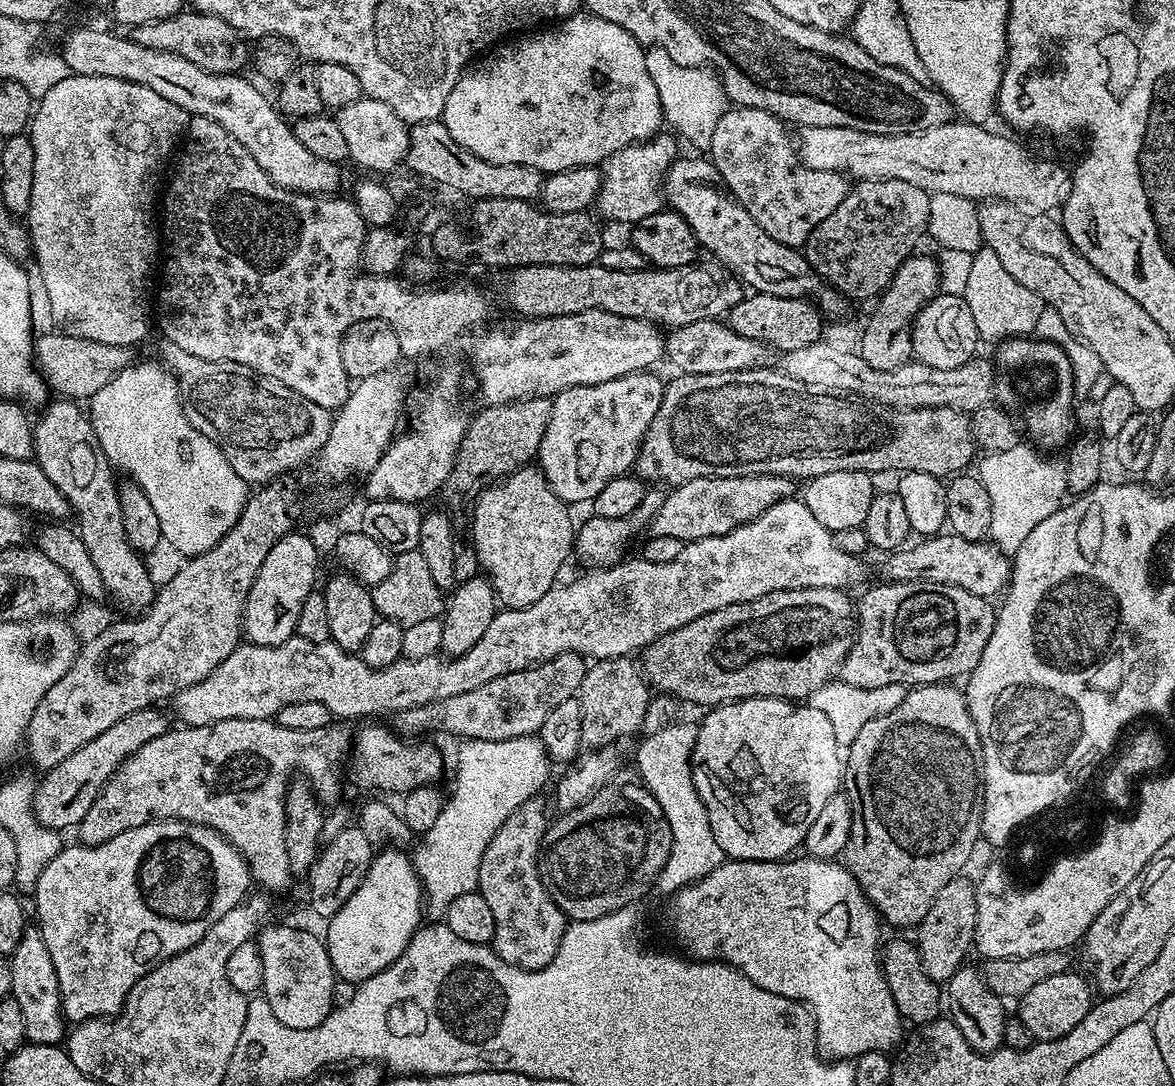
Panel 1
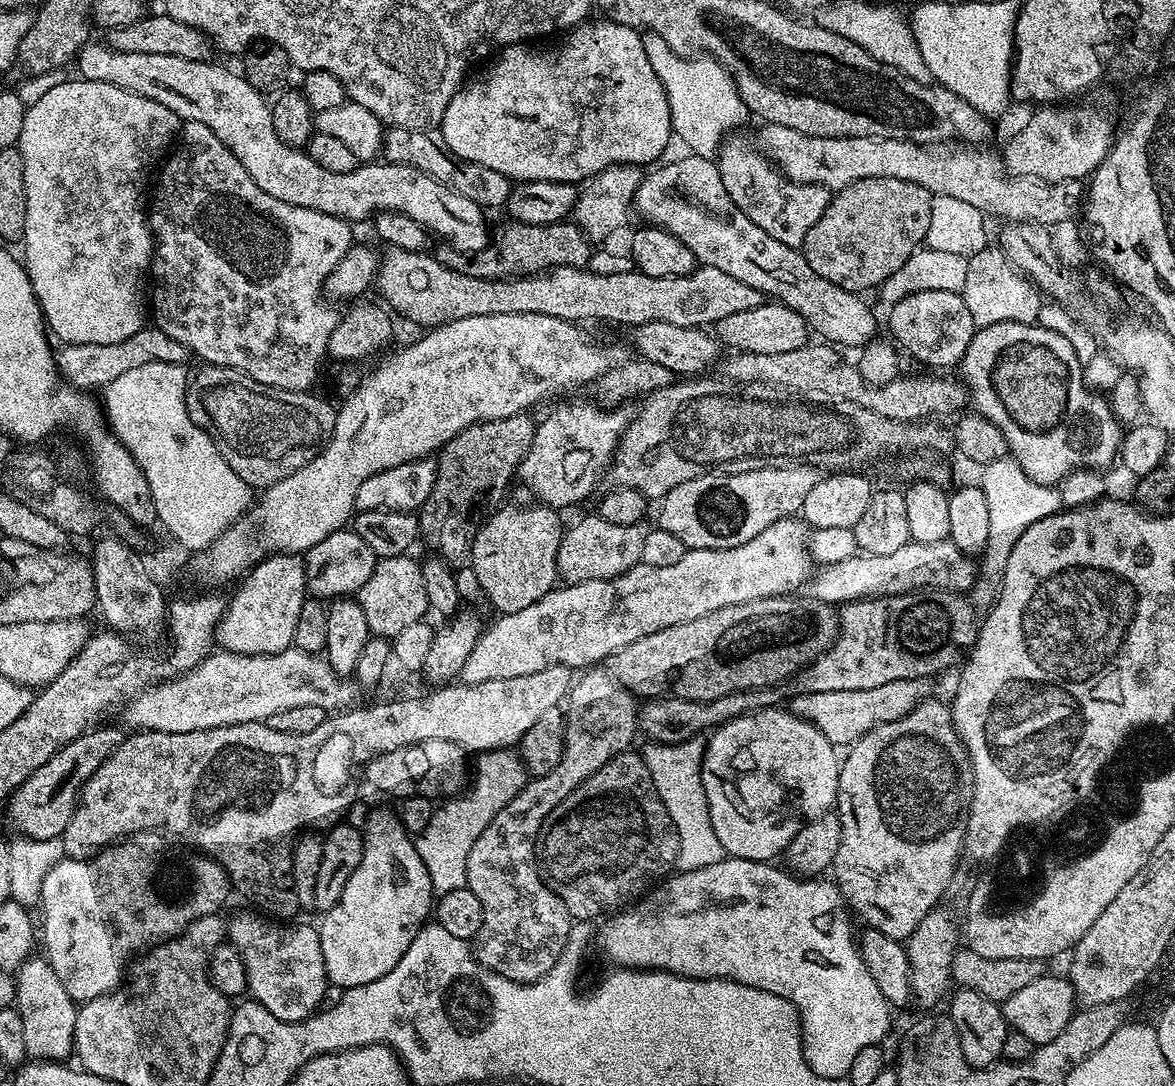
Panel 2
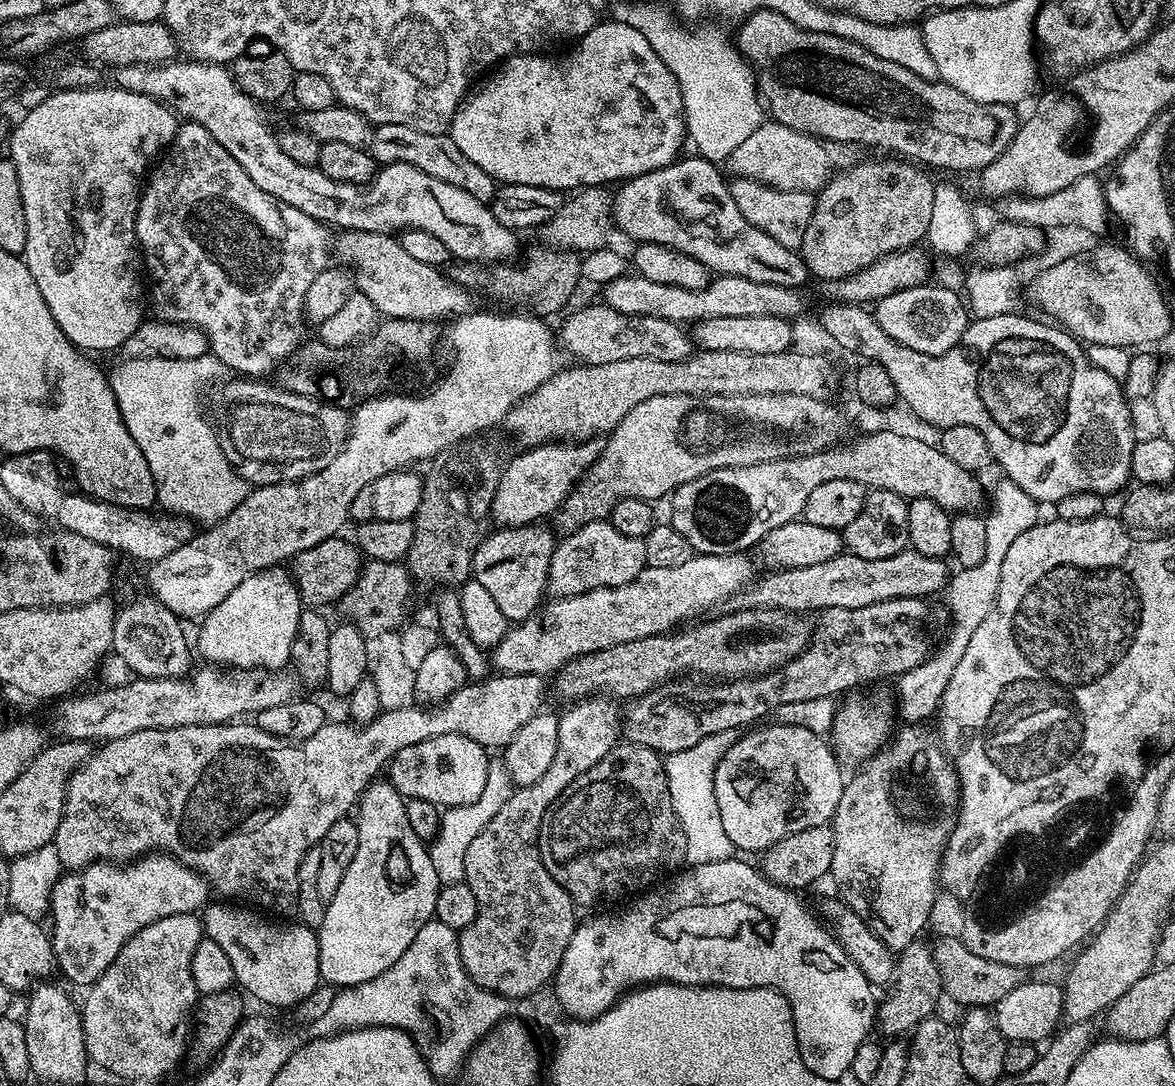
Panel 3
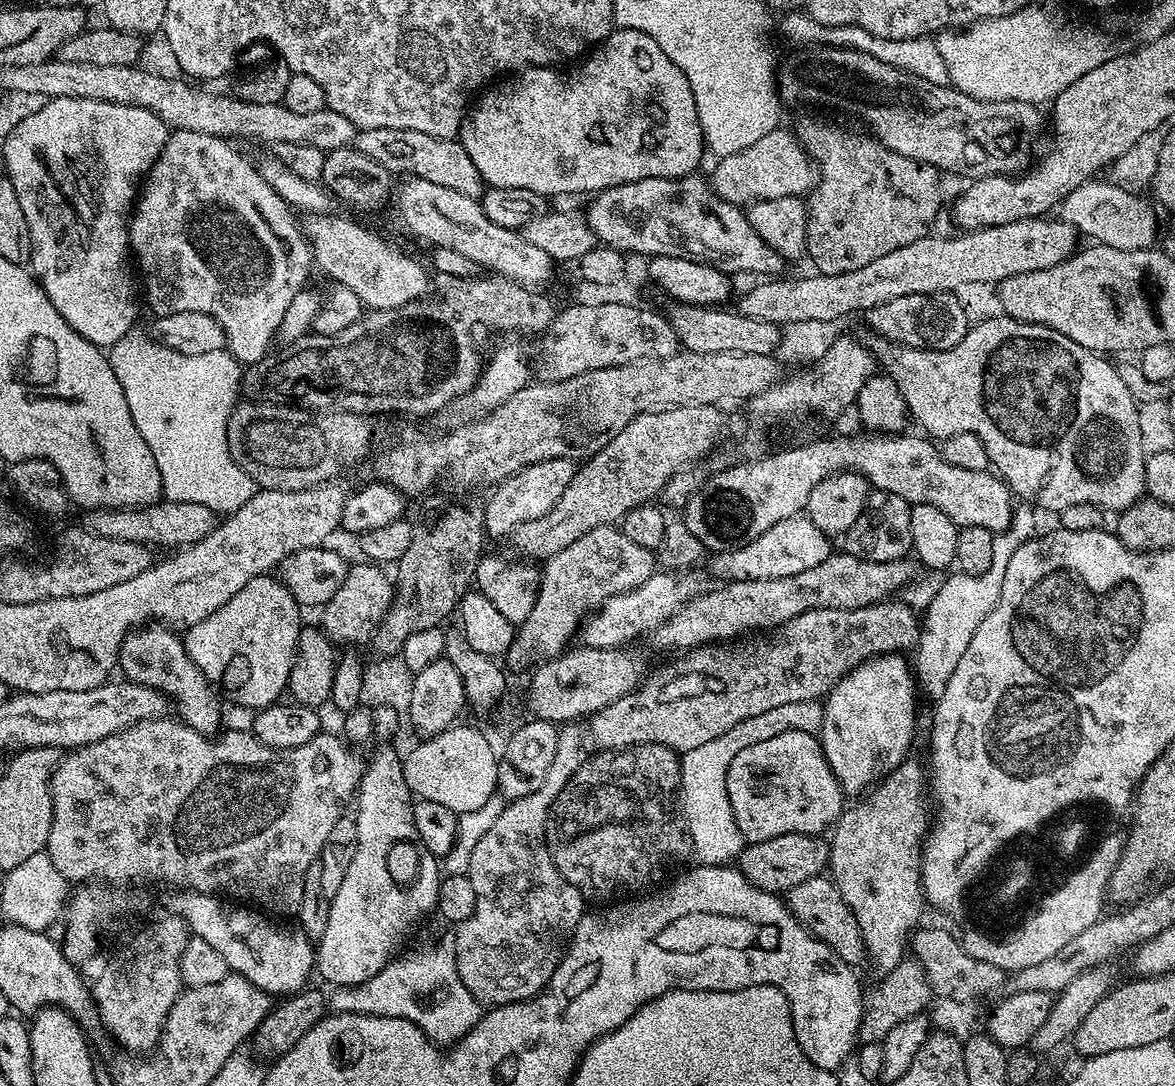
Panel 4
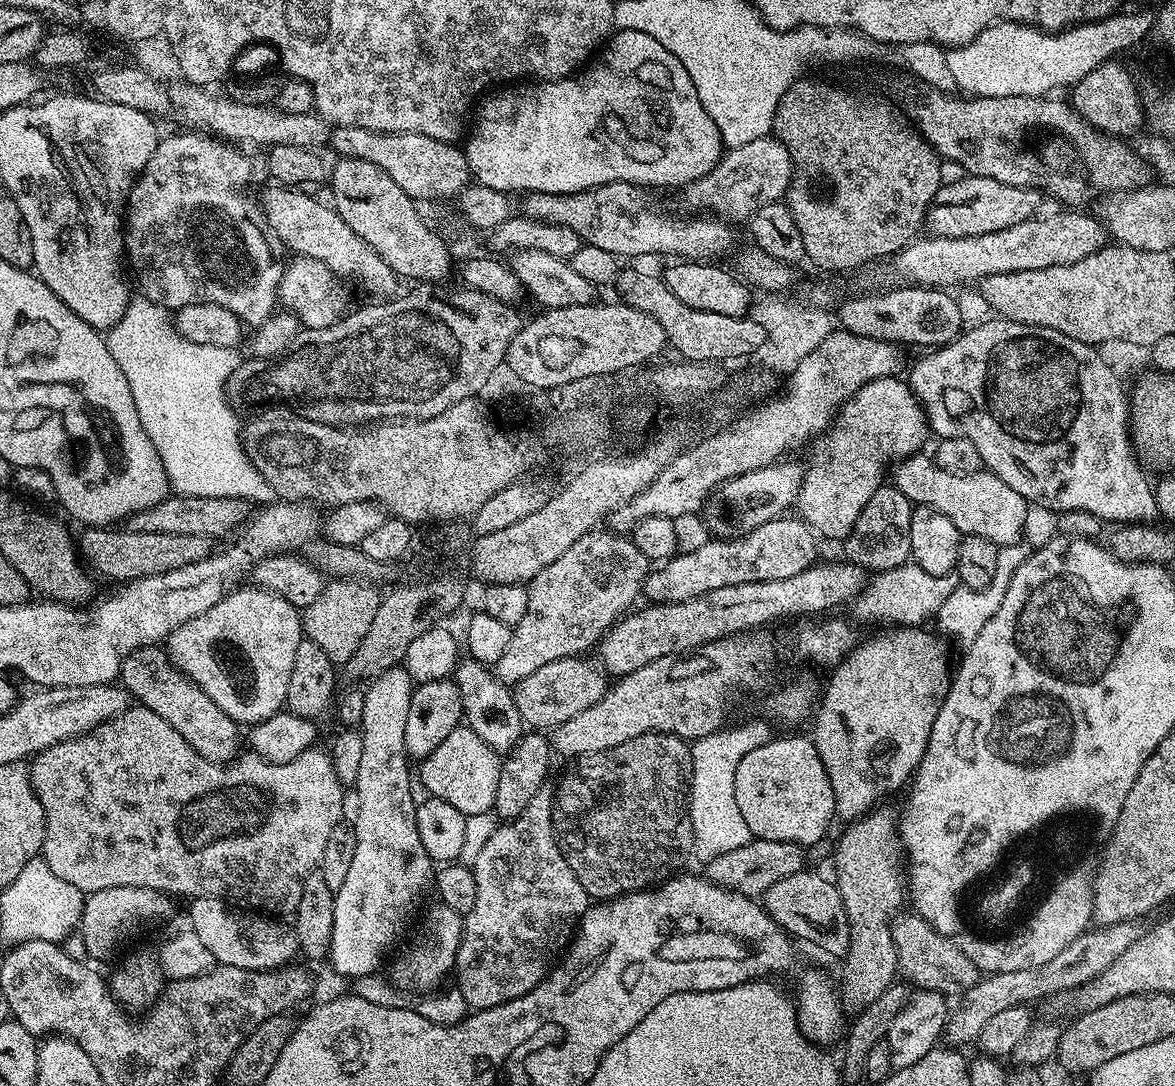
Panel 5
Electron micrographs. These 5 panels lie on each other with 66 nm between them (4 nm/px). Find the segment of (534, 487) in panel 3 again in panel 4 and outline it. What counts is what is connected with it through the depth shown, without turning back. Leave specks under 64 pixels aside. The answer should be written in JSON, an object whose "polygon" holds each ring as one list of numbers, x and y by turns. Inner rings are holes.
{"polygon":[[543,460,534,462,534,466,526,466,518,470,510,478,506,478,501,484,495,485,488,496,488,501,483,501,484,530,485,533,504,532,511,534,522,522,534,522,534,518,542,518,542,514,549,512,562,498,566,486,570,486,570,478,574,478,578,464,574,460]]}

